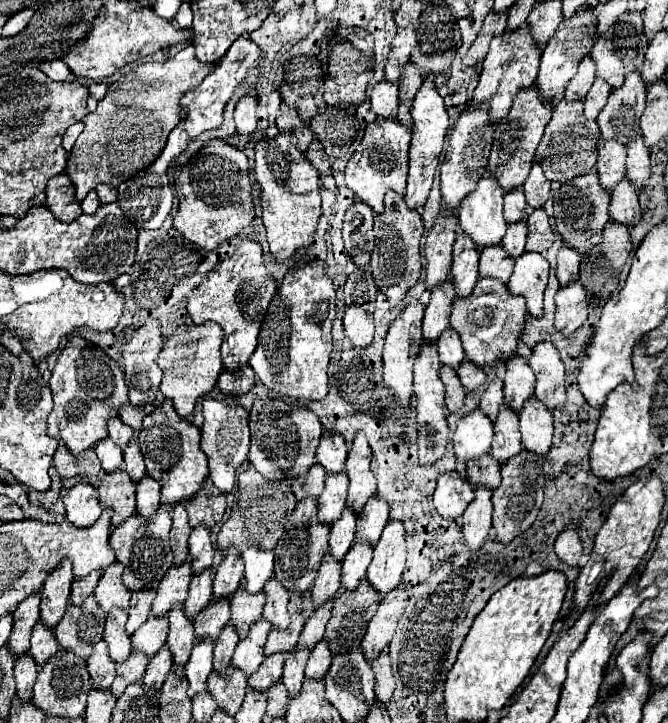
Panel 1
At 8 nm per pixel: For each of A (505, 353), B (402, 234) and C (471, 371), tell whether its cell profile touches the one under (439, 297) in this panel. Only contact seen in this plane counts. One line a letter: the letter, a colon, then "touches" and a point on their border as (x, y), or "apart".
A: touches (451, 311)
B: apart
C: apart

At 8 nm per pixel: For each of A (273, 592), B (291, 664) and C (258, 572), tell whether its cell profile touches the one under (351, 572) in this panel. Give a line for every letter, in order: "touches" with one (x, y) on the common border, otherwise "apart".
A: apart
B: apart
C: apart

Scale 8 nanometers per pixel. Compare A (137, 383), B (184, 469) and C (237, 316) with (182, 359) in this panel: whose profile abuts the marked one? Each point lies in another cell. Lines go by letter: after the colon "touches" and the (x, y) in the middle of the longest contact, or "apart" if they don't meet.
A: touches (159, 366)
B: touches (175, 410)
C: touches (222, 337)

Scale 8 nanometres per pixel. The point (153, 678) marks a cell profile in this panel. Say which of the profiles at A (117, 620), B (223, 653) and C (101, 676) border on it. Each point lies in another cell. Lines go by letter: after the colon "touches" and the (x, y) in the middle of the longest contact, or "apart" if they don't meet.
A: apart
B: apart
C: apart

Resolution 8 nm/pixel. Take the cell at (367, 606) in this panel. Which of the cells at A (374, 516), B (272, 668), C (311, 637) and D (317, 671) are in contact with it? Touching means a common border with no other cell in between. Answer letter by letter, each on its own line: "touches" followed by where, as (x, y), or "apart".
A: apart
B: apart
C: touches (330, 614)
D: touches (328, 646)

